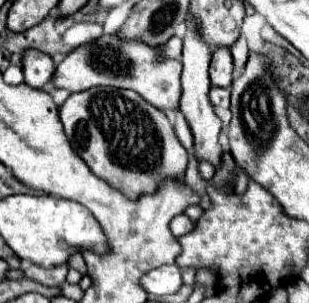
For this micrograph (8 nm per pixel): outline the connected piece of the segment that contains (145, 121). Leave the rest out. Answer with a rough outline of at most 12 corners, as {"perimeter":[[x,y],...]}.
{"perimeter":[[120,88],[70,94],[60,122],[130,200],[184,180],[172,122]]}

